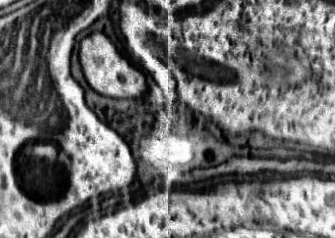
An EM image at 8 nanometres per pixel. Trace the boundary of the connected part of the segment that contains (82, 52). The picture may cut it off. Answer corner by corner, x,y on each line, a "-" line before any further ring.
93,32
87,38
81,40
79,44
79,60
83,66
83,74
89,82
89,86
109,98
139,98
145,94
147,84
145,84
145,76
141,70
137,70
135,66
131,66
113,46
113,42
101,34
101,32

